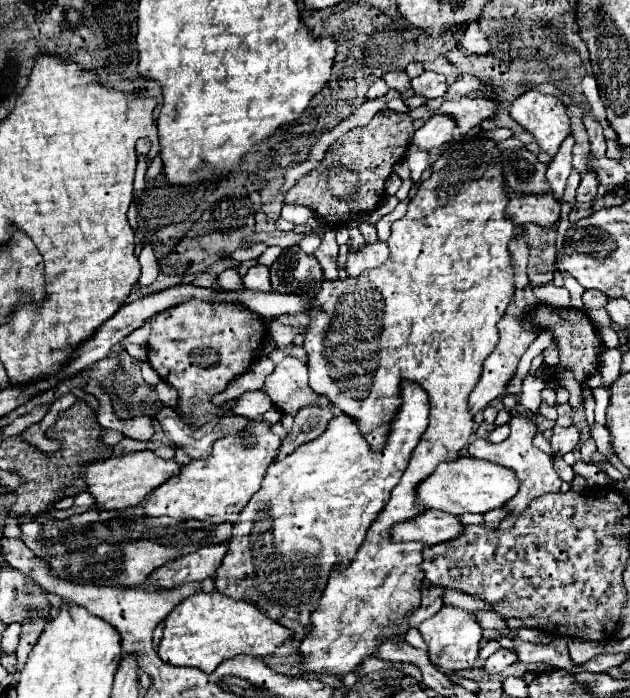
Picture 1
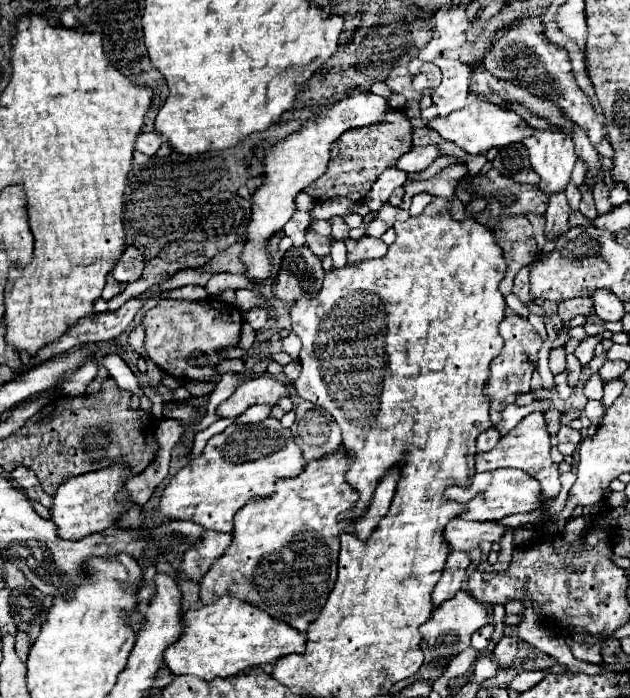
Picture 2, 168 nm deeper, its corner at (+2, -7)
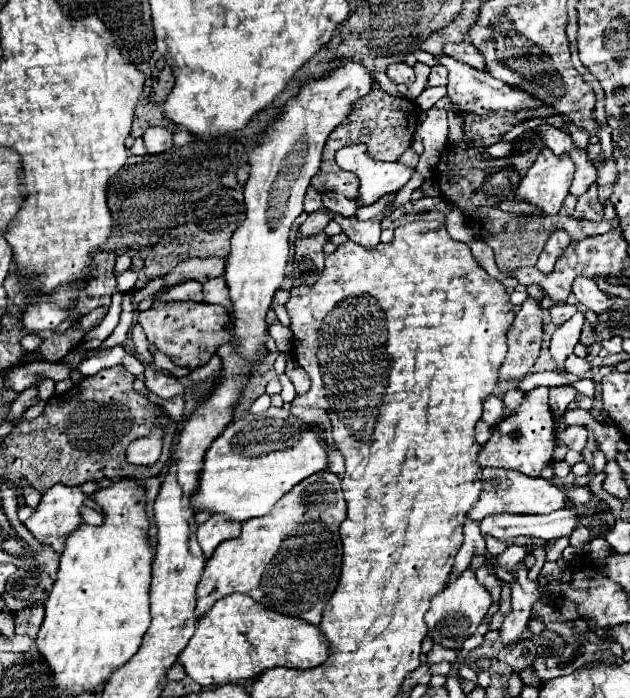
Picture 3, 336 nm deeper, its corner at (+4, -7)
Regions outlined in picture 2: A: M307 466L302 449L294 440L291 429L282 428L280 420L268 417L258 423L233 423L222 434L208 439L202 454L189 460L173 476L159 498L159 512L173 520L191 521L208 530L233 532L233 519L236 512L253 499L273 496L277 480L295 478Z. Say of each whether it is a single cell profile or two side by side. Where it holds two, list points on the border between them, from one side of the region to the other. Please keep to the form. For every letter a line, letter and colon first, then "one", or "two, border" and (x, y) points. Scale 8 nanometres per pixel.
A: one

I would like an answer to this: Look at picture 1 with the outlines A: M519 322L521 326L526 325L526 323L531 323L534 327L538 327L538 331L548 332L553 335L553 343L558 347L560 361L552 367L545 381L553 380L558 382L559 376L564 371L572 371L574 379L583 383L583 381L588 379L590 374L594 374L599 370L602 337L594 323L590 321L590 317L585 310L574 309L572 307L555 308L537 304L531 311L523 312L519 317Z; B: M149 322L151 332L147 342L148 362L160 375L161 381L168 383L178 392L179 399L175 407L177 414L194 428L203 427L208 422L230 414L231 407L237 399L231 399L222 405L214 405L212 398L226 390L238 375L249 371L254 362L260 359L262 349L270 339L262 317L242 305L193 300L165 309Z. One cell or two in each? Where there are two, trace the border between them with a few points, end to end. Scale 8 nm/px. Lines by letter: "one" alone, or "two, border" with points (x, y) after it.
A: one
B: one

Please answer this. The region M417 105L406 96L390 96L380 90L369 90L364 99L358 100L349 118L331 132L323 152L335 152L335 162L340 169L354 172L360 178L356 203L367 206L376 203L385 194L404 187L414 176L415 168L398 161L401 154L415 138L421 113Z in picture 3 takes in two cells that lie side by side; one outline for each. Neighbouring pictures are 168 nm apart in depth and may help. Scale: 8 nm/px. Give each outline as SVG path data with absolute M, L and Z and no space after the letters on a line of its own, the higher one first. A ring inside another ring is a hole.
M381 89L369 90L364 99L356 102L349 118L331 132L323 152L335 152L343 146L362 143L370 158L398 161L401 154L411 147L416 136L416 129L421 118L421 113L416 106L415 102L406 96L390 96Z
M362 143L343 146L335 151L335 162L340 169L354 172L360 178L360 189L355 201L359 206L372 205L385 194L398 193L415 171L415 168L400 161L370 158Z

